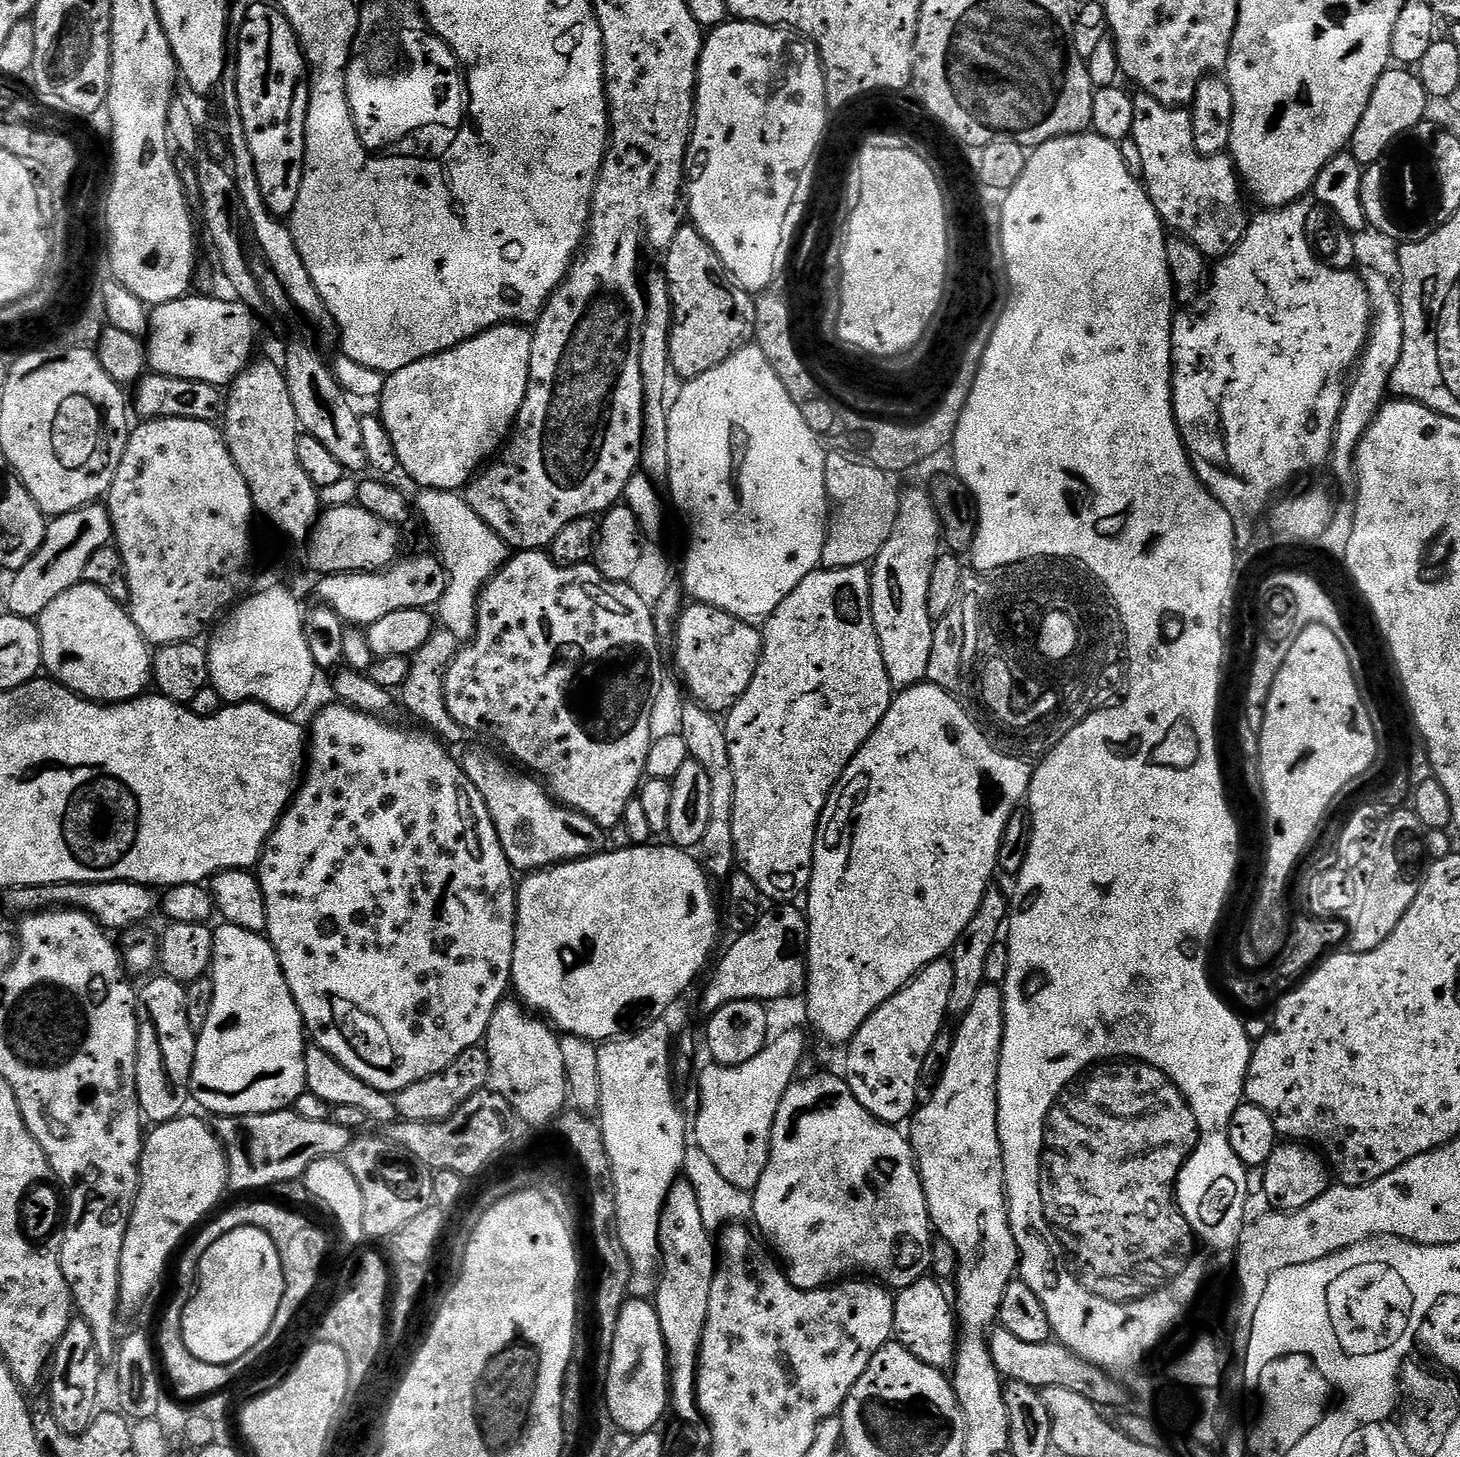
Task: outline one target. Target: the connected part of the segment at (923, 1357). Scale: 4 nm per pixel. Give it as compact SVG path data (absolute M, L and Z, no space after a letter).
M925 1278L899 1289L894 1296L895 1343L902 1345L918 1362L941 1370L953 1367L958 1343L958 1317L953 1301L944 1293L945 1285L935 1278Z

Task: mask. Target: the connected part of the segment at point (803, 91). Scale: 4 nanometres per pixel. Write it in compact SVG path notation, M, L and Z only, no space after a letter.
M729 19L719 24L717 28L711 29L705 35L704 49L700 55L700 65L696 75L696 121L692 124L692 137L688 143L688 158L686 161L687 171L696 181L689 183L686 188L686 212L690 215L691 223L696 229L714 246L718 258L722 258L724 271L735 283L747 292L759 294L767 292L773 287L773 281L777 279L781 268L777 265L779 261L780 237L784 233L784 220L786 209L792 205L792 198L798 194L798 190L804 188L808 176L808 159L817 158L814 152L818 140L818 130L824 128L824 88L818 86L818 69L816 69L816 56L810 54L806 46L798 46L784 34L787 28L773 26L771 24L755 24L749 20Z

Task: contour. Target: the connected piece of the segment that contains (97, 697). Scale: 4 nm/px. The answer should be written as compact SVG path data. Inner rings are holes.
M87 582L75 584L70 590L58 594L58 598L54 598L54 602L50 602L50 606L46 606L46 610L42 610L42 614L38 618L38 627L40 629L40 641L42 642L42 658L44 659L43 671L57 684L69 688L75 696L91 700L97 704L124 704L127 700L134 700L137 696L145 695L149 691L152 684L152 652L150 651L150 645L138 630L138 626L134 626L127 607L121 601L110 598L110 594L106 594L106 590Z

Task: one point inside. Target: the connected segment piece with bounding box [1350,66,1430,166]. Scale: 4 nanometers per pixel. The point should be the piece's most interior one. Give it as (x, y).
(1398, 103)

